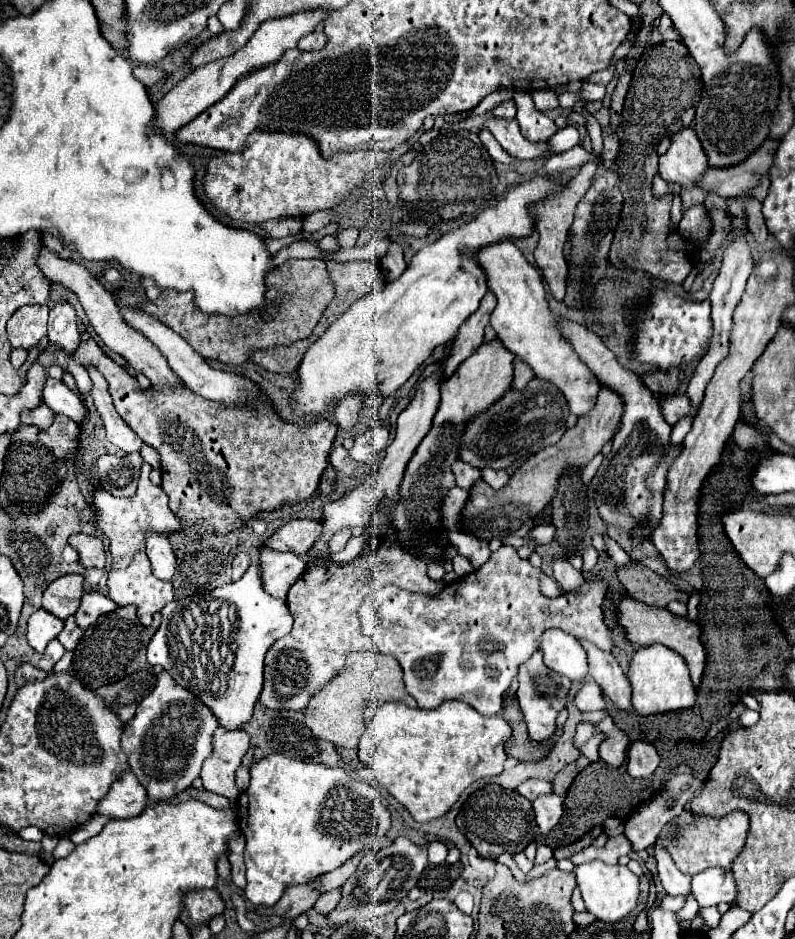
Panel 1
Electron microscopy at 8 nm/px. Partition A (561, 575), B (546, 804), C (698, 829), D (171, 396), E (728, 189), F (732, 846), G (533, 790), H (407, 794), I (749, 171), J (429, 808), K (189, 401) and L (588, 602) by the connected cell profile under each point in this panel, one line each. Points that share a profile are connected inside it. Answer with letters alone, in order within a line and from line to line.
A
B
C F
D K
E I
G
H J
L

